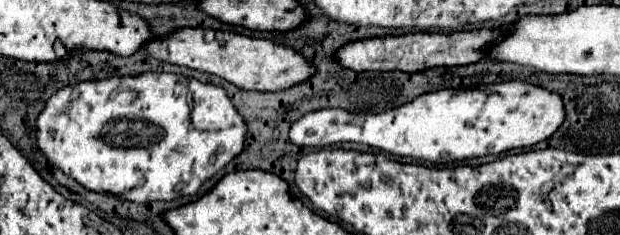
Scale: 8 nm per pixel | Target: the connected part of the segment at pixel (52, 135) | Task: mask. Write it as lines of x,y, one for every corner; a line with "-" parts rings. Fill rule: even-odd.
142,73
134,77
106,77
98,81
82,81
76,85
62,87
56,91
44,105
42,113
36,119
36,141
38,149
46,155
46,159
58,167
64,175
76,179
80,185
84,185
90,191
96,193
112,193
112,195
122,195
122,199
136,201
136,203
150,203
150,201
172,201
176,197
184,195
196,195
200,185
210,179
218,169
226,167
244,147
244,137
246,137
246,125
240,113
234,109
232,101
228,99
226,91
220,87
214,87
210,83
200,83
198,79
190,79
184,75
176,73

